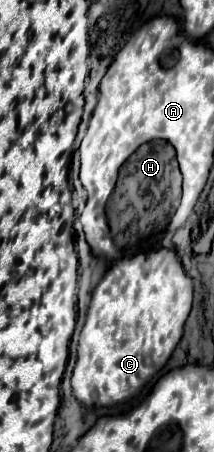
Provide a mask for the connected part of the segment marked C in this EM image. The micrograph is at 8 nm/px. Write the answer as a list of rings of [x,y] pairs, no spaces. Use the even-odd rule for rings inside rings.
[[[157,248],[147,254],[117,262],[95,286],[85,326],[79,336],[79,360],[71,376],[75,398],[85,406],[113,406],[135,396],[149,378],[159,372],[175,350],[183,334],[183,324],[193,302],[191,278],[185,274],[177,254],[169,248]]]

